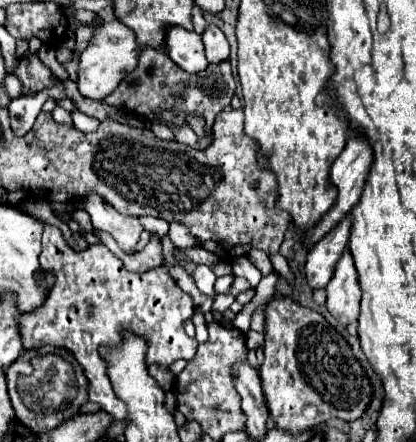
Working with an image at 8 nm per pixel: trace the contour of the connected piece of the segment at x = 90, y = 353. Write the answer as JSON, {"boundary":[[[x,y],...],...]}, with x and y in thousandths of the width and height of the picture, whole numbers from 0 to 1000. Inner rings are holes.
{"boundary":[[[108,507],[99,606],[113,606],[127,620],[132,643],[99,701],[41,719],[55,792],[89,792],[113,778],[166,792],[200,828],[200,846],[214,860],[214,905],[238,914],[238,923],[272,950],[296,950],[305,923],[267,878],[252,846],[252,814],[243,814],[233,796],[238,783],[281,783],[291,747],[300,742],[353,765],[353,824],[377,819],[382,828],[406,828],[430,810],[459,814],[469,805],[474,769],[454,765],[435,733],[459,719],[469,692],[459,670],[450,670],[406,624],[401,602],[344,620],[310,615],[252,552],[214,557],[204,570],[180,570],[142,516]]]}

